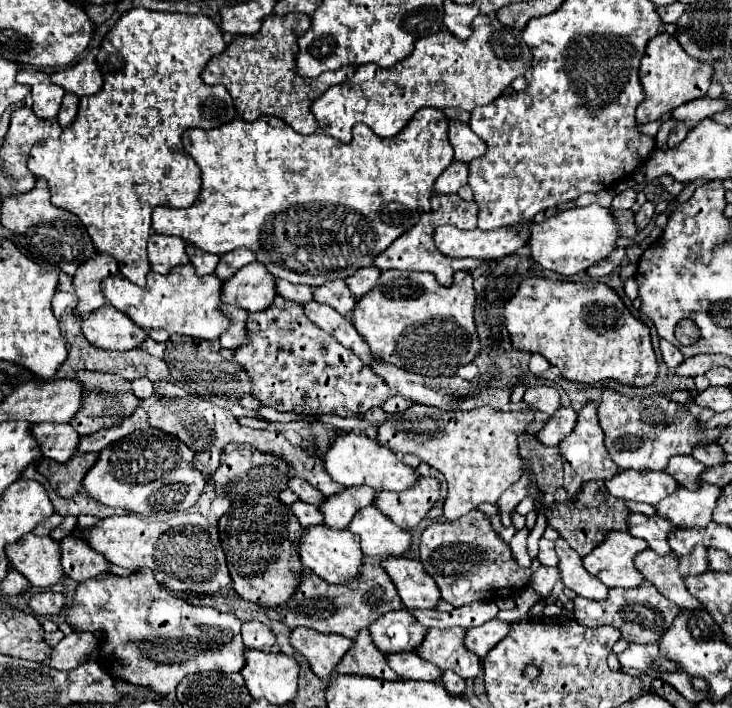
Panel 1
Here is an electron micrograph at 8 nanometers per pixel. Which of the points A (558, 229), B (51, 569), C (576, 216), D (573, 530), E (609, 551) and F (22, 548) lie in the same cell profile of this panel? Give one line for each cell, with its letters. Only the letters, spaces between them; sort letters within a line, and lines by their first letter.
A C
B F
D
E

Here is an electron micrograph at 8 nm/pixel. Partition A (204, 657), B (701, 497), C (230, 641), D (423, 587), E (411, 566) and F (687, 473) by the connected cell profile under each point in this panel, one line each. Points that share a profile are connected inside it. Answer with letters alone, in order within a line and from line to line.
A C
B
D E
F

